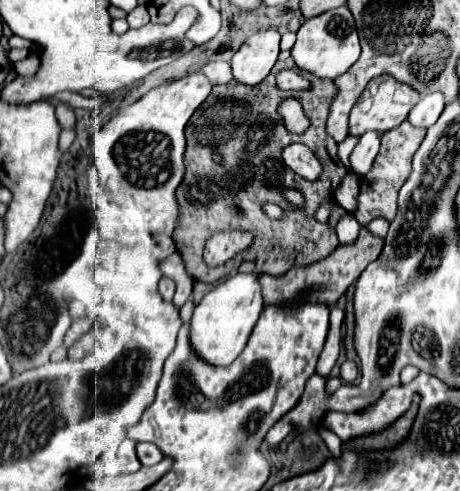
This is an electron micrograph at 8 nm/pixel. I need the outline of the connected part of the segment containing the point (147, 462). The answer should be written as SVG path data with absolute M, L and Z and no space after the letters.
M139 442L137 444L137 458L143 466L153 466L157 462L163 460L161 450L155 448L155 444L147 444L147 442Z

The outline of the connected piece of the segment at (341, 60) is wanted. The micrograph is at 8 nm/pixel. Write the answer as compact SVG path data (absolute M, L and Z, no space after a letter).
M339 6L315 18L305 20L305 24L297 32L297 42L291 50L291 56L301 70L311 72L319 78L329 78L329 80L335 80L337 76L345 74L357 62L359 54L361 54L359 36L347 6Z

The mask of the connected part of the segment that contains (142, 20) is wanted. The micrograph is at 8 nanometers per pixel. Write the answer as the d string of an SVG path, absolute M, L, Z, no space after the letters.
M137 6L135 10L131 10L127 14L127 22L129 22L131 28L141 28L141 26L149 24L149 12L147 12L147 8L145 6Z

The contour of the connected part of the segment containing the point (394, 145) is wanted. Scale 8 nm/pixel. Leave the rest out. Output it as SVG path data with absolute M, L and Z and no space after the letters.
M407 120L385 132L381 136L381 148L379 154L375 156L373 168L363 176L361 188L359 188L359 196L357 196L357 210L353 212L357 222L371 222L373 218L387 218L389 222L395 216L395 208L397 208L397 192L399 188L405 184L409 172L411 172L411 160L413 160L413 152L417 152L421 140L425 138L425 128L415 128L411 126Z

